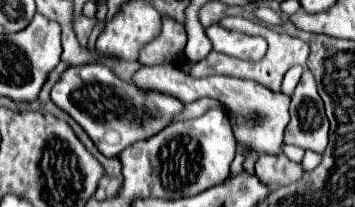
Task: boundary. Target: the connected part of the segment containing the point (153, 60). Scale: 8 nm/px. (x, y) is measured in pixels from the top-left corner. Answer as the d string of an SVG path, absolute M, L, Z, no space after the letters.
M162 16L160 34L142 47L138 61L142 65L174 63L176 57L180 55L180 51L184 51L184 45L186 45L186 29L184 29L184 25L168 16Z

